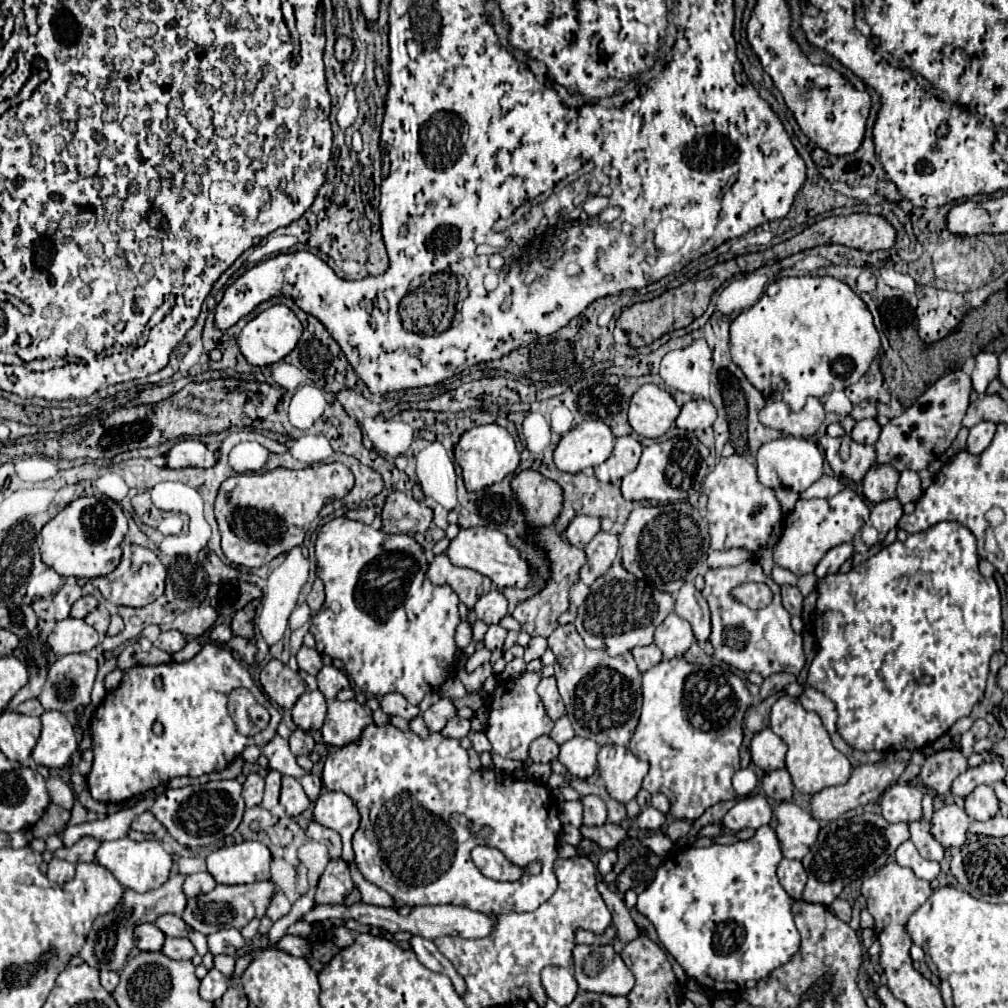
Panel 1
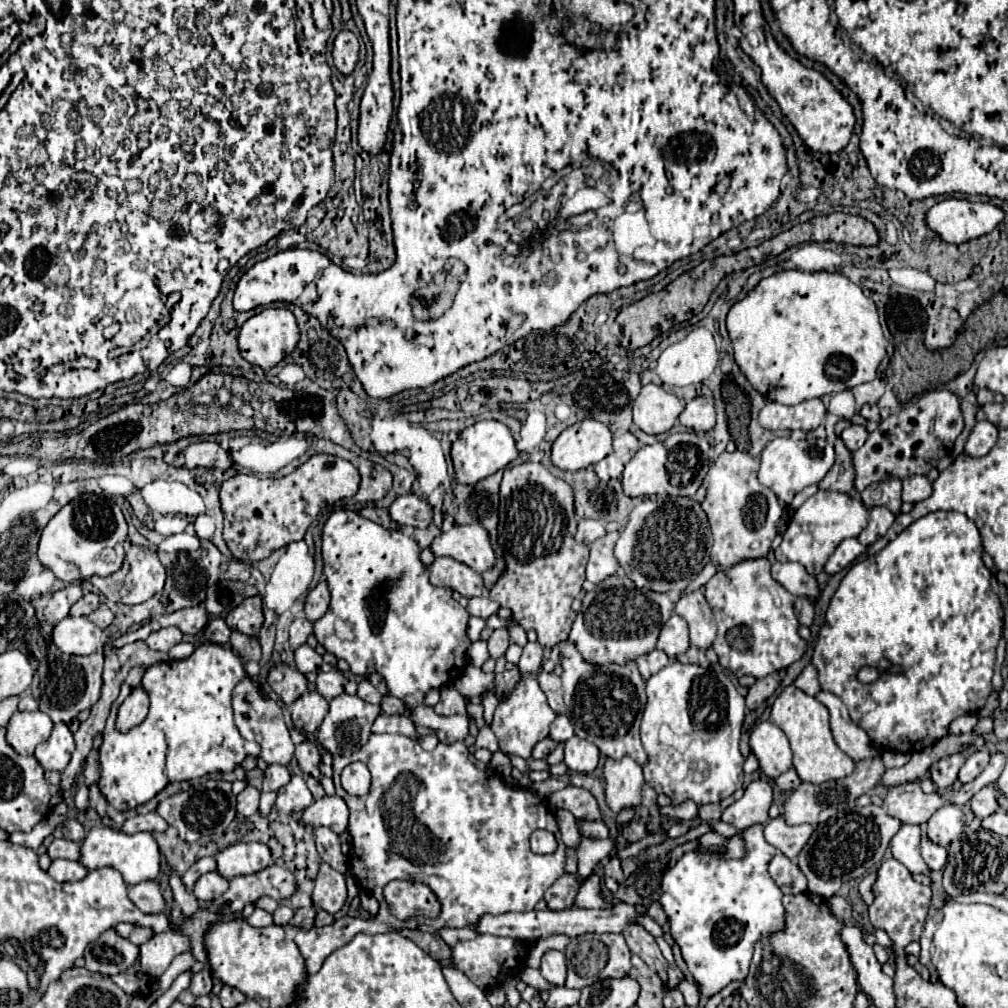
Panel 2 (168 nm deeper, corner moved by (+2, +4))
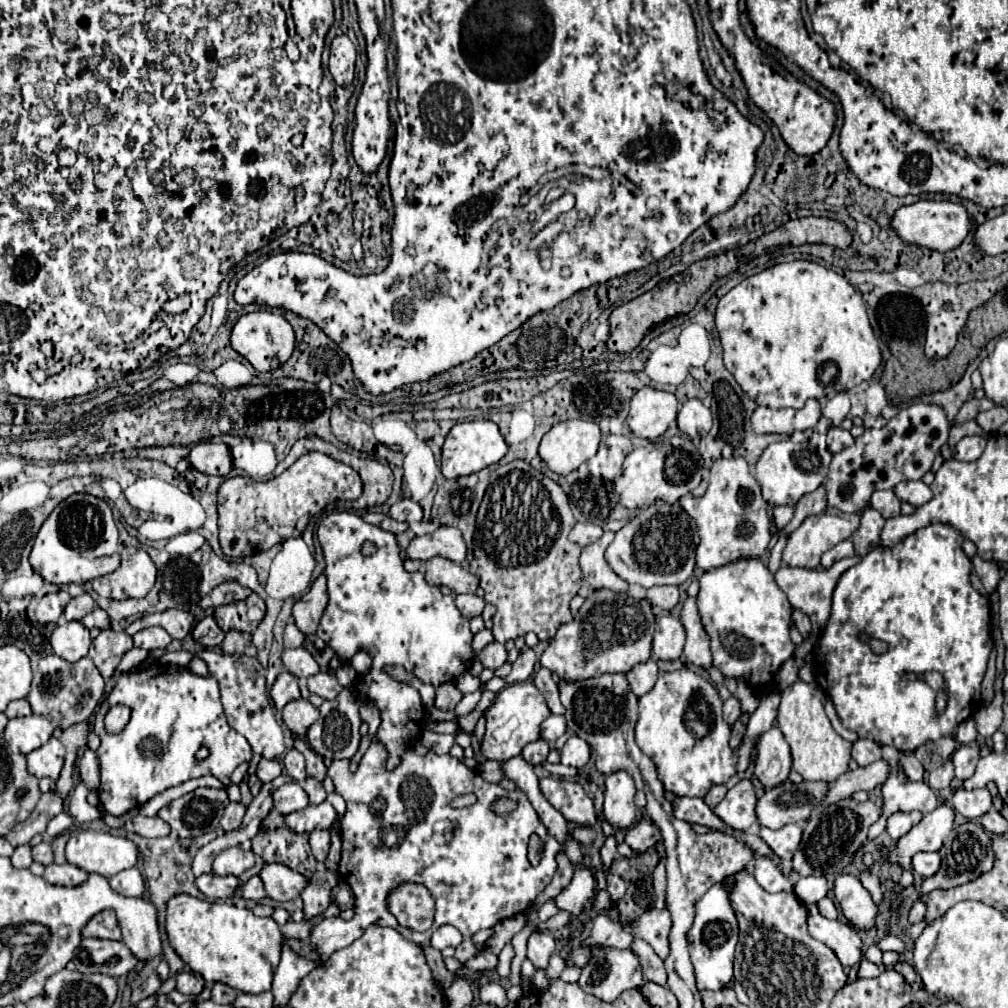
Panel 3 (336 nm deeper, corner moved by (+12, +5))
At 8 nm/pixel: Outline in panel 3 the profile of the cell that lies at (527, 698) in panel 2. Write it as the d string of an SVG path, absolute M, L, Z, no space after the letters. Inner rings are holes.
M532 681L512 683L504 687L494 699L492 707L486 711L486 735L482 739L482 755L486 759L508 761L520 755L522 747L540 739L540 725L550 715L542 693L534 687Z

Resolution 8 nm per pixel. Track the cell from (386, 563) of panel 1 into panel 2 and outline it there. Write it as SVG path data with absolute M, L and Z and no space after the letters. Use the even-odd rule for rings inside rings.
M340 510L334 512L324 524L322 558L332 602L328 614L314 624L314 634L326 652L334 654L336 658L344 658L356 676L380 672L386 680L388 692L412 708L424 702L428 690L442 688L464 672L466 650L472 644L466 634L470 614L452 598L450 588L430 584L428 568L420 562L420 548L414 538L406 536L402 530L386 530L356 512ZM336 620L350 626L354 642L336 634Z

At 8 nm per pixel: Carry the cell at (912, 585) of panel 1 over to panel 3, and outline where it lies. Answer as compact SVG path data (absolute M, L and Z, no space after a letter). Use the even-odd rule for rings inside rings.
M930 523L930 525L914 531L912 535L904 537L902 541L898 541L892 547L884 547L884 545L874 547L868 555L862 557L862 561L858 565L844 571L842 577L838 579L834 595L832 595L832 611L830 611L828 623L826 623L826 627L822 631L822 637L820 637L820 655L822 655L820 663L822 663L824 671L816 671L816 681L818 681L820 687L824 685L824 691L832 699L834 709L836 709L842 725L846 729L858 733L858 737L868 737L868 739L876 741L878 745L892 745L900 751L916 751L926 741L936 741L936 739L940 739L940 735L954 733L956 727L962 721L966 721L968 717L972 717L980 709L980 707L976 707L980 703L980 683L984 679L986 663L988 663L988 657L990 657L990 651L992 651L990 607L988 607L988 601L970 583L970 573L972 573L974 567L972 567L970 557L964 553L962 543L964 543L962 533L958 529L954 529L952 525L948 525L948 523ZM860 635L866 635L870 639L880 639L880 641L888 643L888 651L880 653L880 655L872 653L868 641L862 641ZM928 671L938 671L944 677L944 689L948 693L948 703L946 703L946 709L942 713L936 711L936 691L926 681L922 681L922 675L928 673Z

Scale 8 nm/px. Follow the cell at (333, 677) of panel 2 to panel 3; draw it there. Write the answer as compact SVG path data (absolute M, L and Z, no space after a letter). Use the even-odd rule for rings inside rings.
M320 671L312 677L308 677L308 689L310 689L310 693L320 695L322 699L336 699L336 695L342 691L342 685L338 683L334 673Z

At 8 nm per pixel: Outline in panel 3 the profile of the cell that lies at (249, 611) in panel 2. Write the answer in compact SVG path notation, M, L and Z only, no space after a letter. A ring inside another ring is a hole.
M252 593L250 597L246 597L242 601L218 607L214 611L214 619L222 631L236 629L236 631L252 633L258 627L258 623L262 621L262 617L264 617L264 603L260 601L260 597L256 593ZM252 607L256 607L256 623L250 621L250 615L248 615Z

